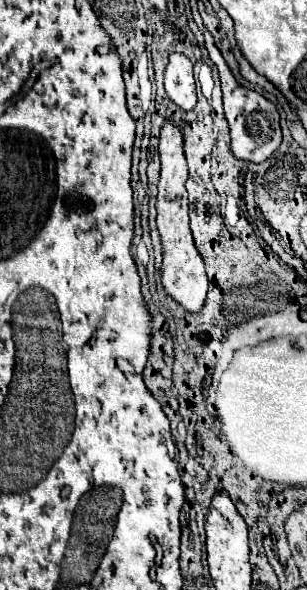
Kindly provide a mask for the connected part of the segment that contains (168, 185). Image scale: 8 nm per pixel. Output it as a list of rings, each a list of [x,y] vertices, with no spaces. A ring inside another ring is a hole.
[[[165,121],[159,139],[159,157],[161,157],[161,179],[159,179],[159,193],[157,193],[157,229],[161,235],[163,245],[163,265],[161,265],[161,283],[163,289],[173,301],[177,301],[187,313],[201,313],[207,295],[207,273],[203,267],[203,259],[195,249],[193,235],[189,229],[189,199],[187,199],[187,161],[183,155],[183,137],[181,131],[171,123]]]

